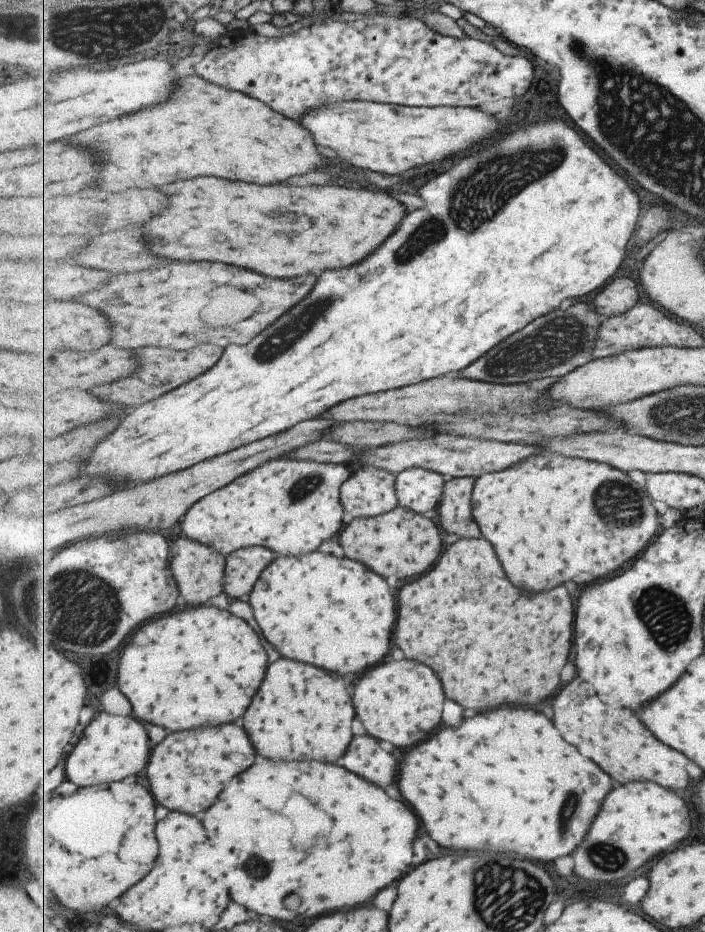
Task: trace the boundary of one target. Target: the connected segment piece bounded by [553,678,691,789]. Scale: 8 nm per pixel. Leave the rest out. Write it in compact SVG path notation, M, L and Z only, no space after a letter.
M581 678L573 680L569 686L561 690L561 694L553 702L555 718L553 722L557 728L561 728L561 736L569 740L571 744L577 744L585 756L591 760L597 760L609 776L613 776L617 782L631 782L631 780L651 780L667 786L667 788L687 788L689 786L689 772L687 764L689 758L685 754L671 750L658 741L652 732L644 729L637 714L633 714L627 708L611 708L605 704L595 688L589 688L589 684Z

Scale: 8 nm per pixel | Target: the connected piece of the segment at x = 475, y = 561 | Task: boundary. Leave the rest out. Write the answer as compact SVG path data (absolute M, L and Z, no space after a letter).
M461 538L445 550L445 556L441 556L433 572L421 576L421 580L415 580L413 584L407 584L401 590L399 600L401 616L397 620L395 644L407 658L427 662L441 676L445 694L463 704L469 712L489 712L489 708L501 708L501 704L535 706L559 688L561 670L569 662L573 650L575 604L571 594L565 586L549 592L525 594L521 588L511 584L489 540Z

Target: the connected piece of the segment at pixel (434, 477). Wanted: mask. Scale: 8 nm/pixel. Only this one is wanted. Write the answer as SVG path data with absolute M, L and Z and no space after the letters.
M411 468L396 475L396 491L400 505L424 515L431 512L443 496L447 478L424 468Z

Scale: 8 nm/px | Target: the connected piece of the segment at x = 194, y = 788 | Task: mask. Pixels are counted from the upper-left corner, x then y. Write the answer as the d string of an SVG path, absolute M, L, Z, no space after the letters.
M237 724L175 732L154 747L146 778L157 802L165 804L169 810L199 814L213 806L233 776L255 764L255 756L255 746Z

